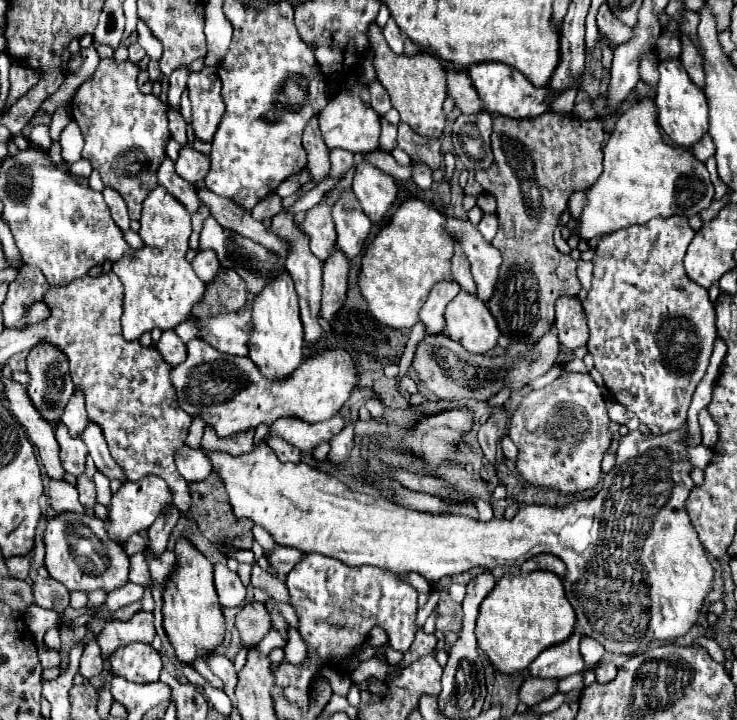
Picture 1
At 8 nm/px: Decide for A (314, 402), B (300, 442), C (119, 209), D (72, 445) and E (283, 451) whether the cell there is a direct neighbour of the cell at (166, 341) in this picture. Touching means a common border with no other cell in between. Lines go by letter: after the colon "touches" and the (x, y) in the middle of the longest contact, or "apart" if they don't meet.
A: touches (183, 360)
B: apart
C: apart
D: apart
E: apart

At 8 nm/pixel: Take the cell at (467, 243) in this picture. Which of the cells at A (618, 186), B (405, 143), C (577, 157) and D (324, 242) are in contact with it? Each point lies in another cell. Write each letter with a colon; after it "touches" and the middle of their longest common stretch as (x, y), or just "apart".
A: apart
B: apart
C: touches (498, 269)
D: apart

